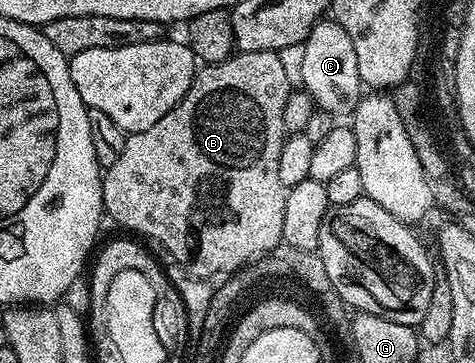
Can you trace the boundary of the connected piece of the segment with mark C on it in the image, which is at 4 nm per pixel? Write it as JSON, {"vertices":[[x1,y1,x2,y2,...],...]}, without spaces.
{"vertices":[[320,20,312,28,302,44,305,48,305,56,301,63,302,89,311,97,314,105,318,109,324,110,325,113,334,116,340,116,340,114,350,115,354,111,355,105,359,103,364,84,359,79,357,52,353,52,353,40,349,40,349,32,345,32,345,28,341,28,341,24,337,24,333,20]]}

